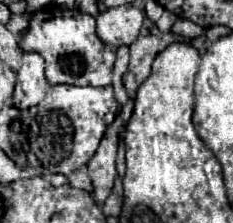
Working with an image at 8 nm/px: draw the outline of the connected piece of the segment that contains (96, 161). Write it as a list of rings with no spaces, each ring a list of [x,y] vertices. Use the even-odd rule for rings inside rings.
[[[131,101],[123,105],[123,109],[119,111],[115,123],[107,129],[105,137],[101,139],[97,151],[93,153],[93,157],[87,163],[87,173],[93,185],[93,199],[95,203],[101,203],[109,197],[111,189],[113,189],[113,175],[115,175],[115,149],[117,143],[125,131],[125,123],[131,117]]]

